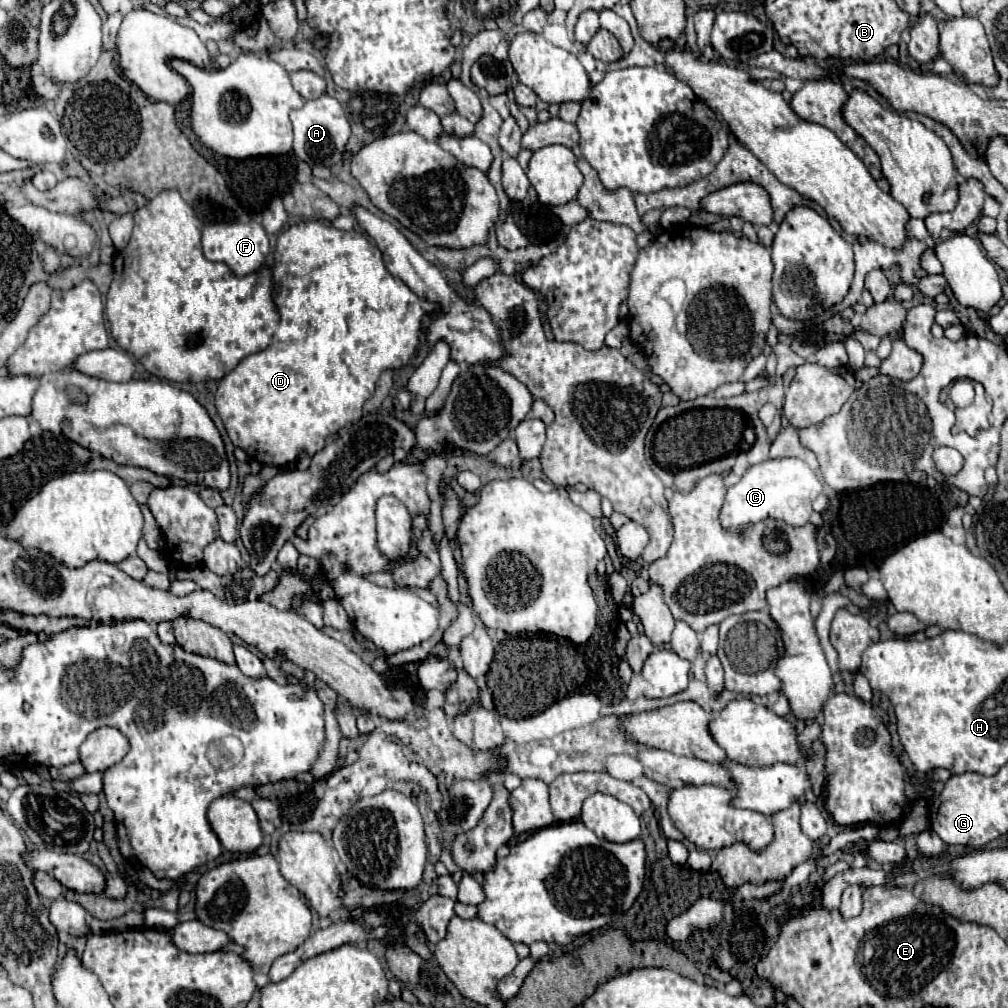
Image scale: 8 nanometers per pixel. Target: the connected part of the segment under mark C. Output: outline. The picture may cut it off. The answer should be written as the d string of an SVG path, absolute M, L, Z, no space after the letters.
M769 459L765 463L753 465L725 495L721 507L721 527L729 529L729 533L741 535L745 529L743 525L753 525L765 519L779 519L787 525L801 527L809 523L813 513L811 505L815 497L821 493L823 481L821 477L807 467L801 459Z

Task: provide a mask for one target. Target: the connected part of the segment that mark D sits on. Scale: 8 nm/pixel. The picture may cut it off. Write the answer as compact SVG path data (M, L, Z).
M301 221L285 229L275 247L275 265L273 265L273 303L279 313L279 331L271 337L271 343L265 351L259 351L255 355L245 357L231 373L227 373L217 387L215 393L215 407L225 423L225 429L229 433L229 439L233 441L235 447L241 447L247 451L247 455L263 465L273 465L273 467L287 467L293 465L299 457L299 453L315 455L325 447L325 439L339 429L343 429L347 423L361 419L361 409L363 403L373 395L377 379L381 371L385 369L401 369L409 363L409 359L415 355L417 345L419 345L419 335L421 335L421 321L425 315L433 313L437 309L437 303L419 299L407 285L403 285L399 279L389 275L385 269L385 263L381 259L379 247L361 235L359 231L339 231L335 227L329 227L327 223L321 221Z

